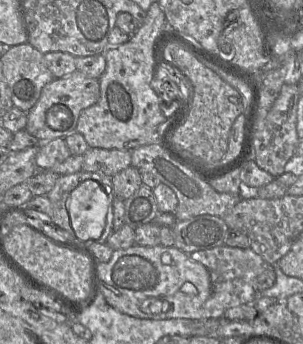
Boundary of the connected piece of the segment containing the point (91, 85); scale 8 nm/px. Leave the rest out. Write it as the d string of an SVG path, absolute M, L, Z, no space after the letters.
M82 71L54 78L42 89L36 104L27 112L25 129L40 142L55 138L65 138L76 132L76 125L82 110L94 105L100 98L99 79L92 78Z

